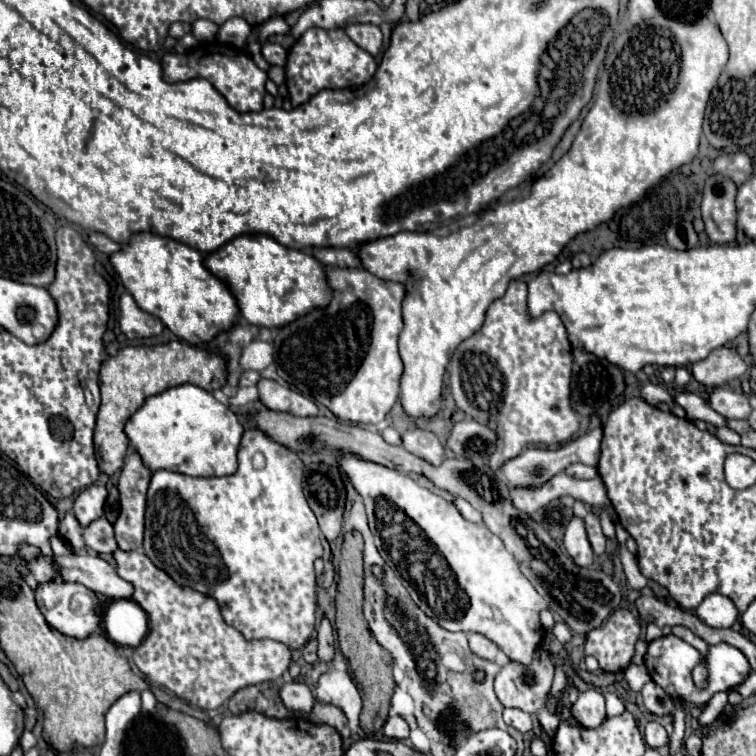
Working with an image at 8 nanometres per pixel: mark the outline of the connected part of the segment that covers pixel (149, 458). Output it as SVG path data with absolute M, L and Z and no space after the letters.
M182 384L150 396L146 404L130 416L124 432L130 446L152 472L170 470L186 476L228 476L238 468L236 452L244 426L238 416L210 392L194 384Z

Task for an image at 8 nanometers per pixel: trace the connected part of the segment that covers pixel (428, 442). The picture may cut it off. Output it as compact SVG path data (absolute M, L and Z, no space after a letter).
M420 428L406 430L402 434L402 446L408 452L428 460L430 464L440 464L442 454L444 454L444 446L438 442L438 438L432 432L426 432Z

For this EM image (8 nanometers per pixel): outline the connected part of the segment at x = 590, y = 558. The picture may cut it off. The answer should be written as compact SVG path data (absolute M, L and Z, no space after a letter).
M574 516L570 520L566 534L564 534L564 548L572 556L572 560L576 560L576 564L580 564L580 566L590 566L594 562L594 552L590 546L590 540L586 536L582 518Z

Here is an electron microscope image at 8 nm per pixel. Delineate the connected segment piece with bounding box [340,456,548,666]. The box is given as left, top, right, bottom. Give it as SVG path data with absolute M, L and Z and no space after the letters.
M356 456L340 458L340 466L350 476L356 492L364 498L368 524L374 532L378 552L402 580L416 606L442 628L450 632L478 632L492 640L510 660L528 666L542 642L544 628L540 624L540 610L548 608L548 604L520 572L514 556L504 548L502 540L484 524L468 522L452 502L418 486L412 478L396 470L364 462Z

